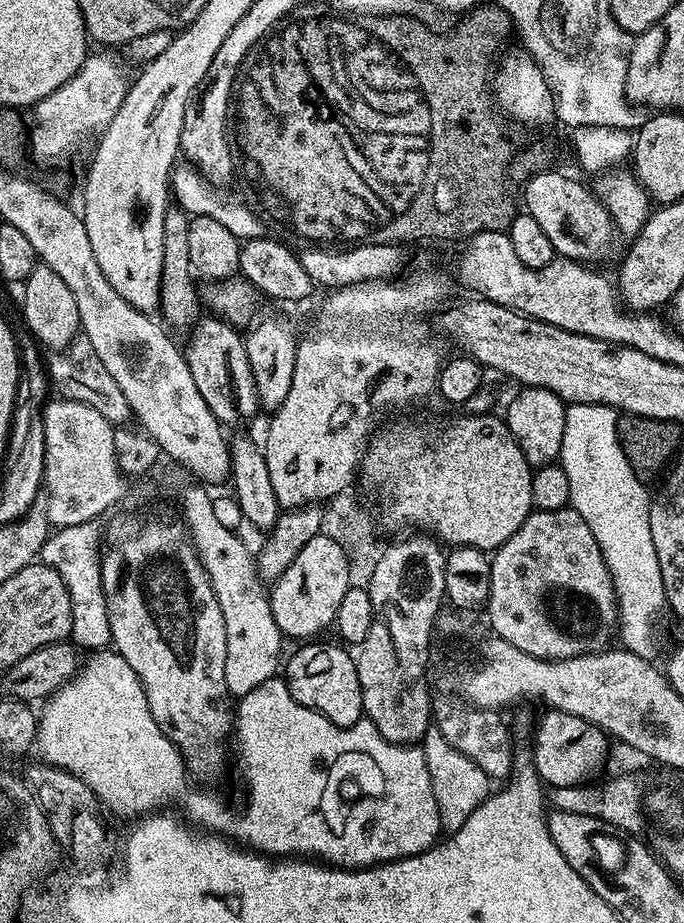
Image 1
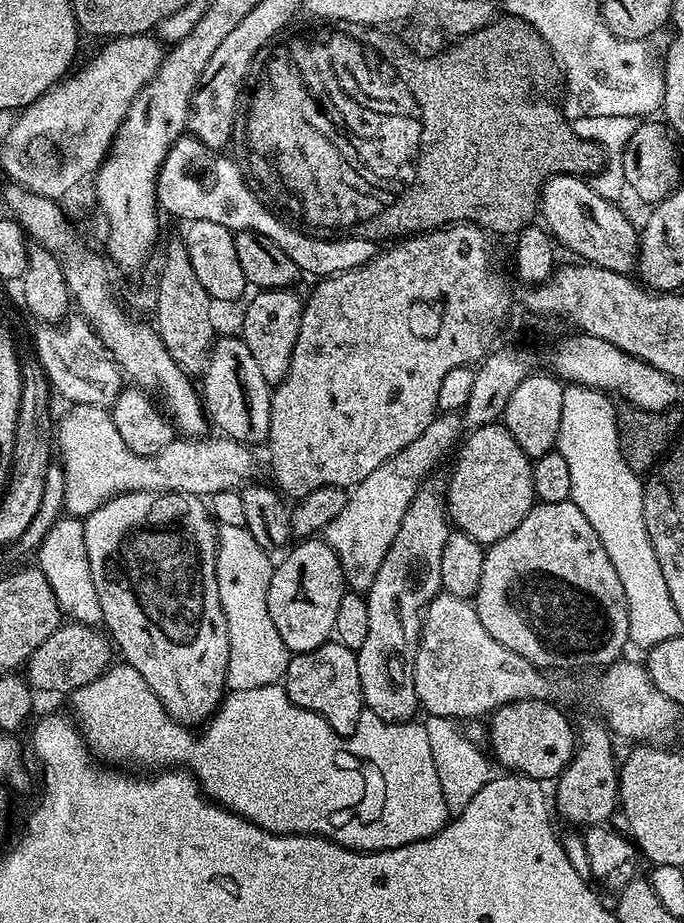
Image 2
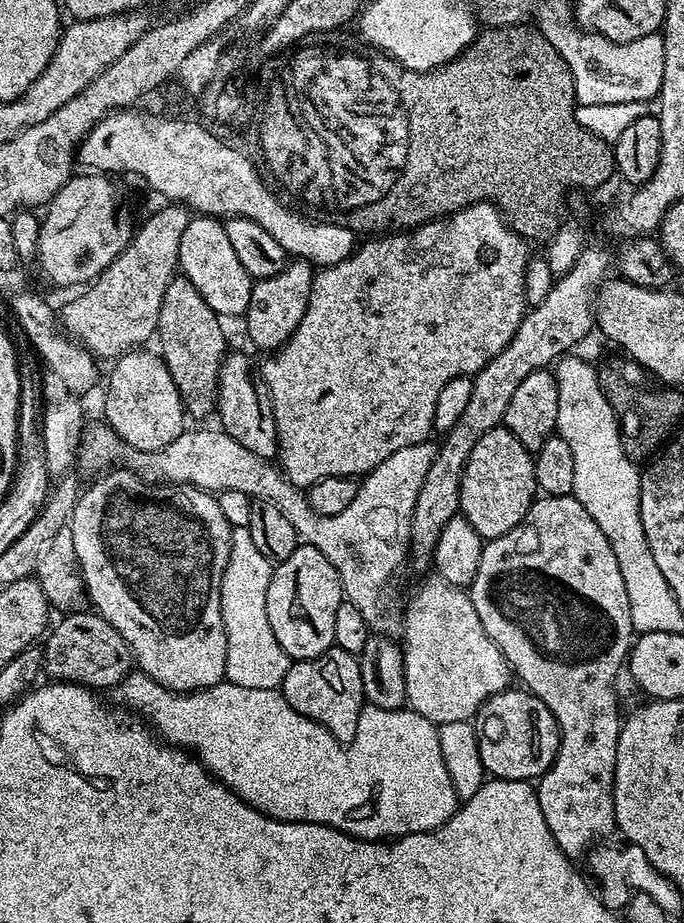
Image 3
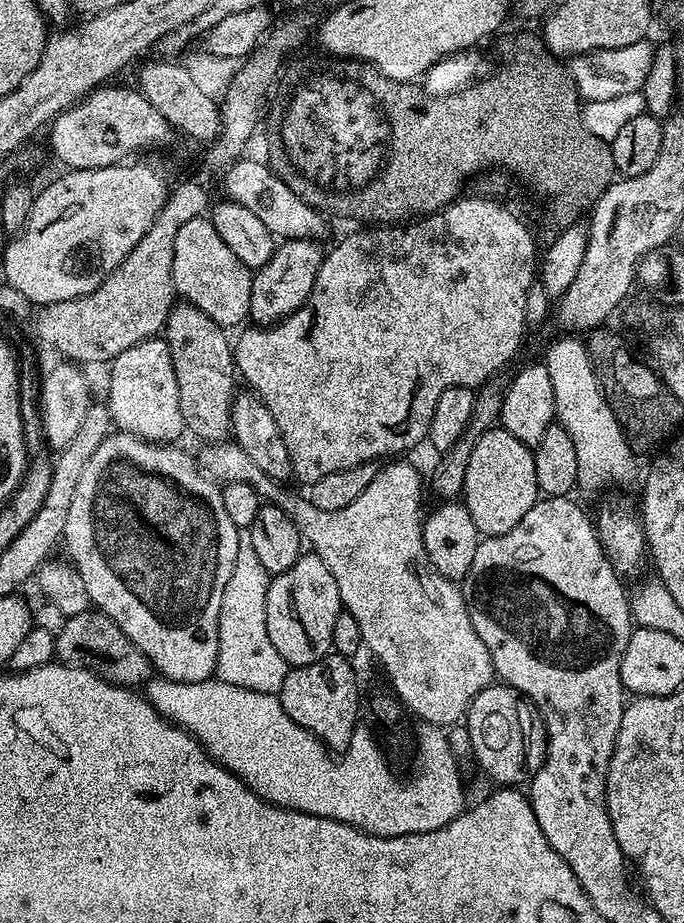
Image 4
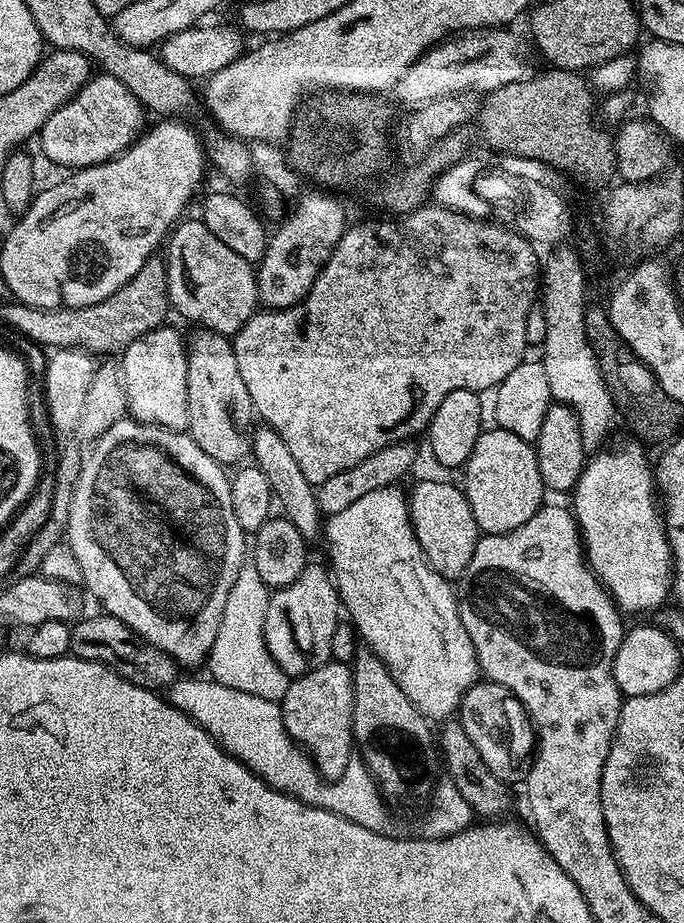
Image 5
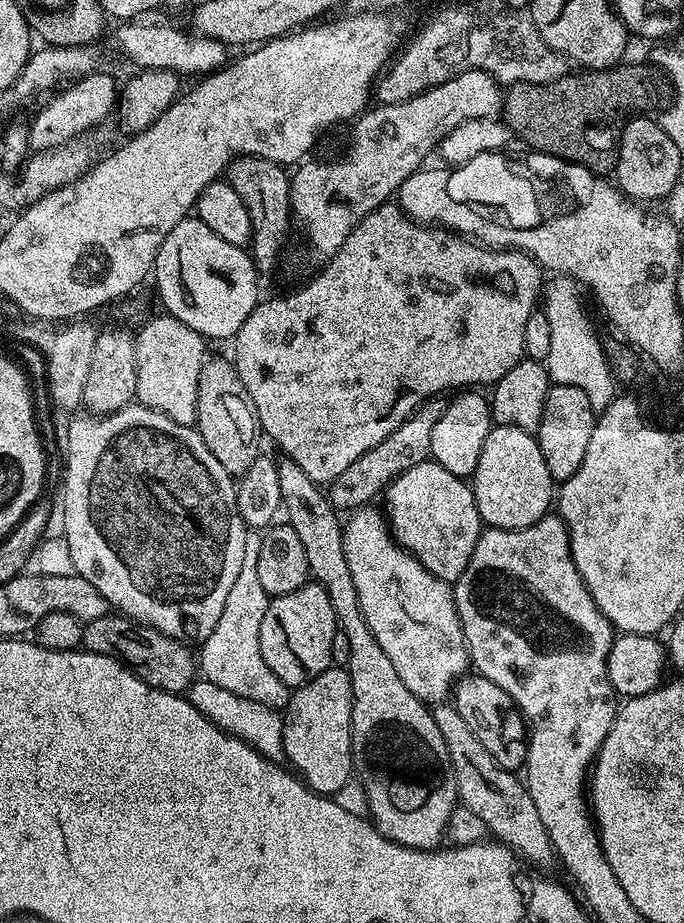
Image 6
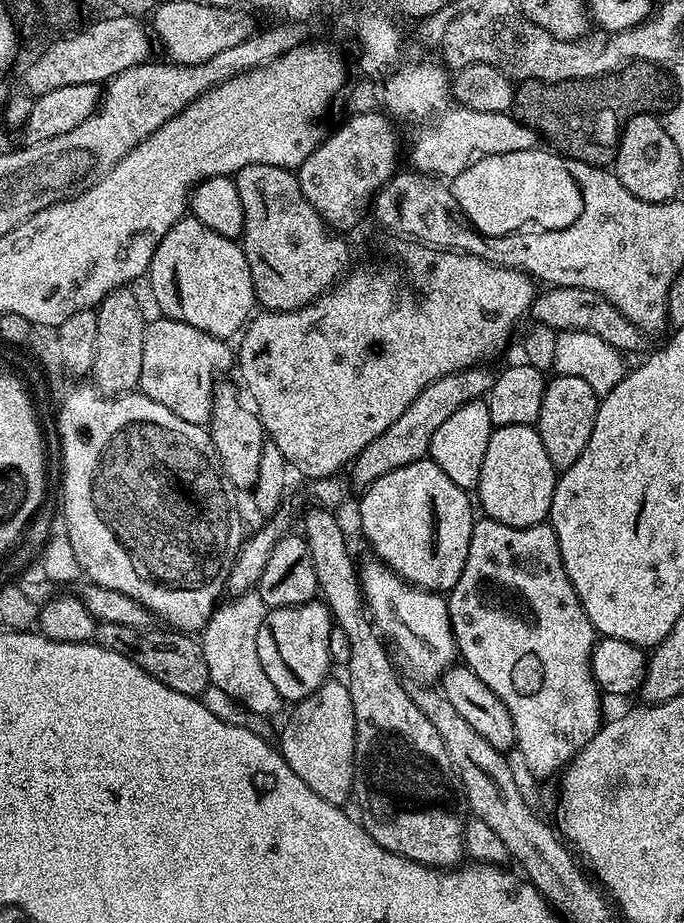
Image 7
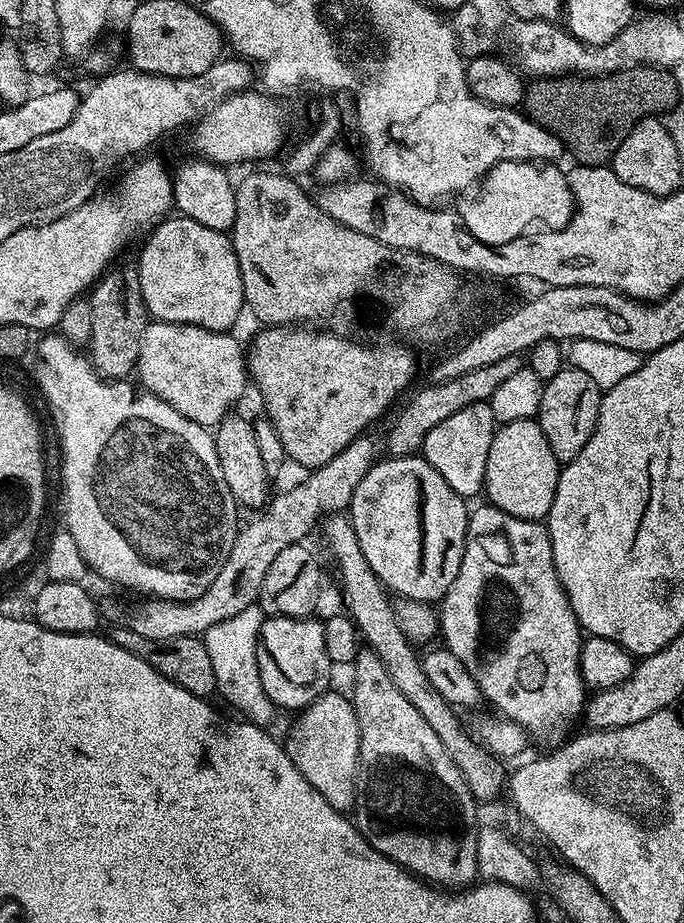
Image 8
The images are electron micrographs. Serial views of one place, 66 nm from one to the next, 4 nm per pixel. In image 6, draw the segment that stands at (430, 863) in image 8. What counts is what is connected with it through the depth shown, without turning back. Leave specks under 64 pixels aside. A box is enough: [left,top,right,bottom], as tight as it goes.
[276,458,458,851]

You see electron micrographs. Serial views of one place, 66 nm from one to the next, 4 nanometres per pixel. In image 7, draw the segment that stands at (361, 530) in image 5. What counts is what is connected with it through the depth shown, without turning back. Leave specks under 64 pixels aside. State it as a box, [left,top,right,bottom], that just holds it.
[358,558,457,682]

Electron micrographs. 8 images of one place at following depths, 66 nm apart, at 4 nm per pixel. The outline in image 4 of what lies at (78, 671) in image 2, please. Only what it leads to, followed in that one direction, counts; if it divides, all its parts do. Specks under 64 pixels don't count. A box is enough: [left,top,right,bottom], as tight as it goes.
[55,610,154,689]

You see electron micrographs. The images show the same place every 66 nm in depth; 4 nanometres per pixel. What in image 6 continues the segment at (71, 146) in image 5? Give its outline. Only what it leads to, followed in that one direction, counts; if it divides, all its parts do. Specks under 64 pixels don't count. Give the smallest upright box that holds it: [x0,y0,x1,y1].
[28,70,118,152]

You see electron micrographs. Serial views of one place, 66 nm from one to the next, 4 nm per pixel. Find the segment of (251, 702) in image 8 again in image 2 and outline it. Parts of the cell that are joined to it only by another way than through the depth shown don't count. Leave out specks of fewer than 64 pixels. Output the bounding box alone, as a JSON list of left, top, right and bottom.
[216,526,290,691]

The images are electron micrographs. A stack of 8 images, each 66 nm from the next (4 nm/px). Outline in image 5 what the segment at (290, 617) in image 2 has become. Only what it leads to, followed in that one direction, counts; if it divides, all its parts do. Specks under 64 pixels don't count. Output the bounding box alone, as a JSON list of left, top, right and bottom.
[264,563,341,677]

